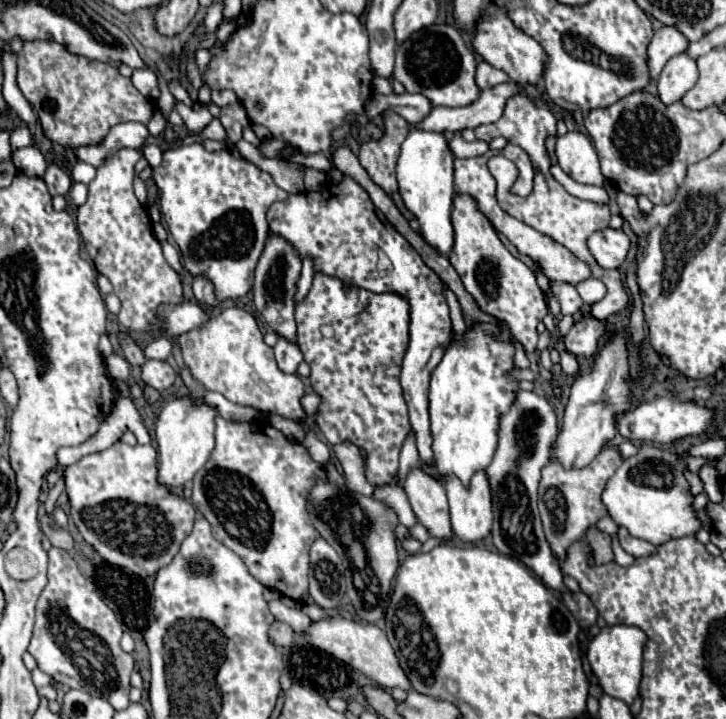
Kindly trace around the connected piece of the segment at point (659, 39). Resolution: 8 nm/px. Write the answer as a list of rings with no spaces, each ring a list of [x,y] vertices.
[[[663,26],[655,32],[647,50],[647,70],[651,80],[657,80],[669,58],[687,50],[687,38],[671,26]]]

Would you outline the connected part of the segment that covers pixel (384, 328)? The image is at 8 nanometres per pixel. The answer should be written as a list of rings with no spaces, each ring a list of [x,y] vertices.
[[[315,274],[309,294],[295,308],[295,320],[297,344],[305,362],[311,366],[311,386],[315,394],[321,396],[315,420],[317,428],[331,444],[351,442],[367,452],[365,476],[371,486],[389,484],[393,476],[397,476],[399,450],[411,430],[407,404],[399,384],[401,358],[405,356],[409,344],[409,304],[399,294],[375,294],[361,288],[345,292],[337,278]]]

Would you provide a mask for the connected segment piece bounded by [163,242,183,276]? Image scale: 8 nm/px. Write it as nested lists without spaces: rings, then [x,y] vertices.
[[[169,242],[163,244],[163,254],[165,254],[165,260],[169,262],[169,266],[171,266],[179,276],[183,276],[183,266],[181,266],[181,262],[179,262],[179,254],[177,254],[177,250],[175,250]]]

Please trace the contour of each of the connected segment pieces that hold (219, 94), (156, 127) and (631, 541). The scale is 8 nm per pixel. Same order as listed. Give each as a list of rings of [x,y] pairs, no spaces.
[[[213,90],[211,102],[217,104],[217,106],[227,106],[227,104],[235,104],[237,96],[235,96],[233,90]]]
[[[157,110],[155,112],[155,116],[151,118],[151,122],[147,124],[147,128],[149,128],[149,134],[151,136],[159,136],[163,130],[165,130],[165,126],[167,126],[167,120],[163,118],[163,114]]]
[[[623,526],[619,528],[617,538],[619,538],[621,548],[623,548],[625,552],[633,554],[635,558],[639,558],[639,556],[649,556],[649,554],[653,554],[653,550],[655,550],[655,546],[653,546],[653,544],[649,544],[649,542],[645,542],[645,540],[641,540],[641,538],[631,536],[631,534],[629,534],[629,530],[625,530]]]

